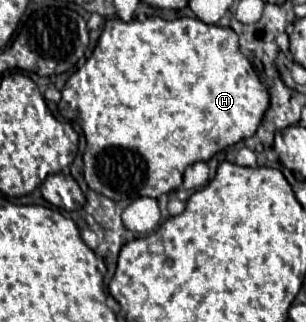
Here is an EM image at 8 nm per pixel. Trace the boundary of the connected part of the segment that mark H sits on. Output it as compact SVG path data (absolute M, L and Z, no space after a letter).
M153 16L129 24L119 18L109 20L91 58L67 80L61 94L59 114L77 122L87 138L85 182L115 202L175 192L189 164L207 162L219 150L251 138L269 108L269 92L241 54L239 36L231 28L209 26L197 18L167 22Z

